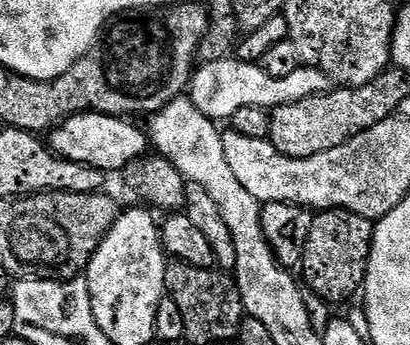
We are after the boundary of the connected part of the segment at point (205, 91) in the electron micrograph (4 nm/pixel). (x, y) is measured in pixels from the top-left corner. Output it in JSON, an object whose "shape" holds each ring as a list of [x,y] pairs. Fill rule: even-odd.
{"shape":[[[224,58],[221,61],[202,63],[192,75],[189,97],[204,115],[216,122],[232,119],[232,116],[245,107],[263,107],[272,110],[295,100],[307,100],[307,96],[326,93],[331,80],[323,71],[313,66],[301,64],[288,76],[268,76],[258,63],[242,62],[238,58]]]}

